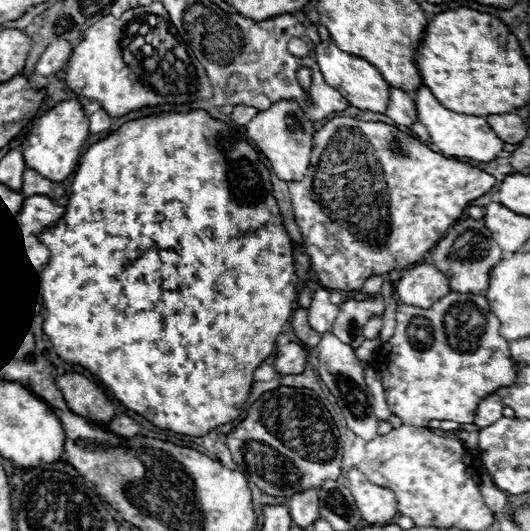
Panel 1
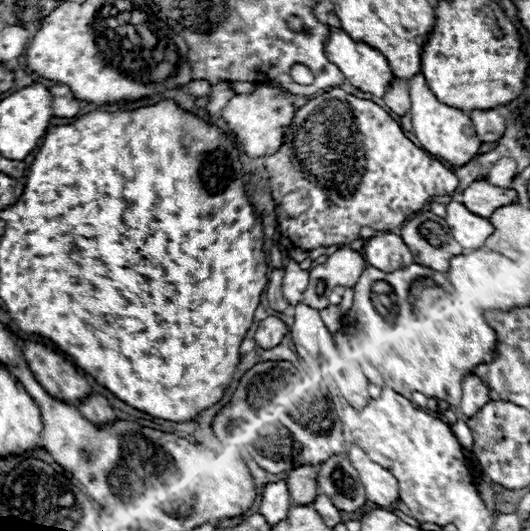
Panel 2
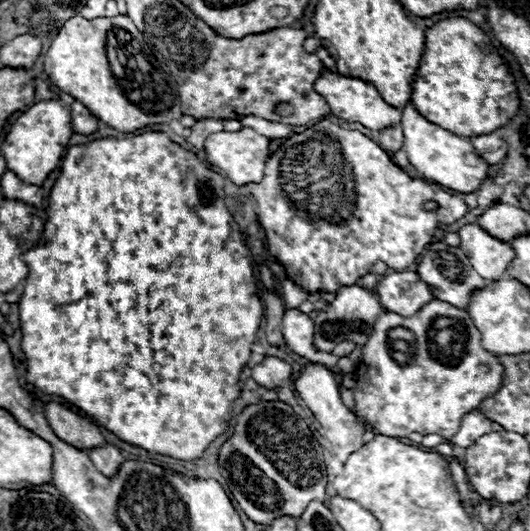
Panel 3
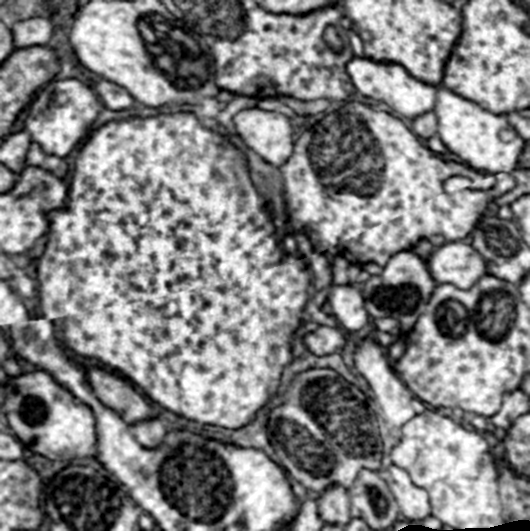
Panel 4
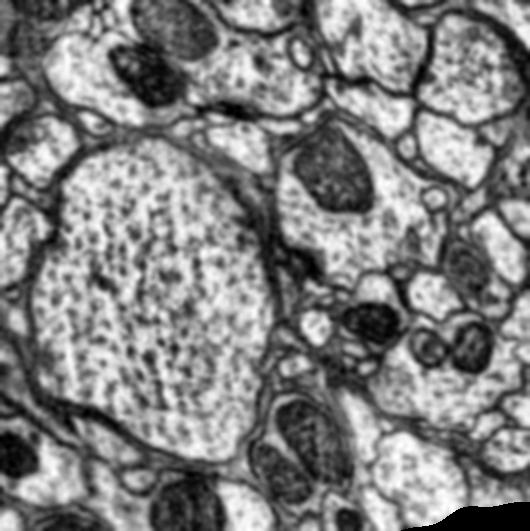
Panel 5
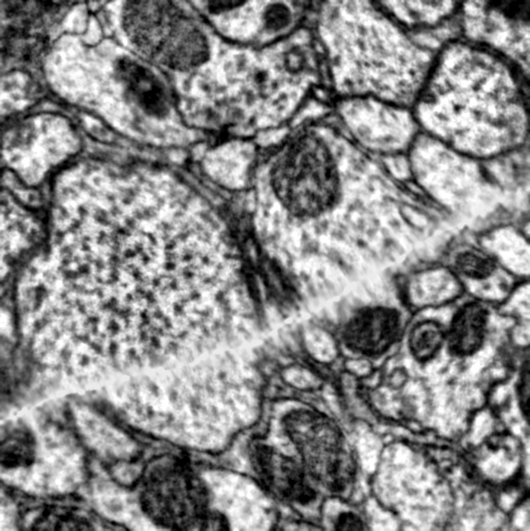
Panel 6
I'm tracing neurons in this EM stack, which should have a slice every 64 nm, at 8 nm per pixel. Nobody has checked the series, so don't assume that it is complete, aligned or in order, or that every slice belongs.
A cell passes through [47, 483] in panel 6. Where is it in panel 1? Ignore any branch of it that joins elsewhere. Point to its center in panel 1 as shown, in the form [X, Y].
[25, 431]

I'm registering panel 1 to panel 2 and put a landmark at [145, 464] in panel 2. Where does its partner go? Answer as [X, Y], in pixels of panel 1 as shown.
[171, 481]

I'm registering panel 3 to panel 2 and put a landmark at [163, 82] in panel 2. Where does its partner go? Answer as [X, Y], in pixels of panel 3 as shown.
[157, 112]

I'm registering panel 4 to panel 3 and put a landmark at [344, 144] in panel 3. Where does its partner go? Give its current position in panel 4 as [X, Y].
[371, 124]

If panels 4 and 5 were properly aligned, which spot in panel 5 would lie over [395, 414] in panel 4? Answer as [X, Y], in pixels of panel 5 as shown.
[360, 431]

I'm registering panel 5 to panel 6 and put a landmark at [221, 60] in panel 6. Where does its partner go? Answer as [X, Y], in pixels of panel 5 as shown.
[231, 49]

